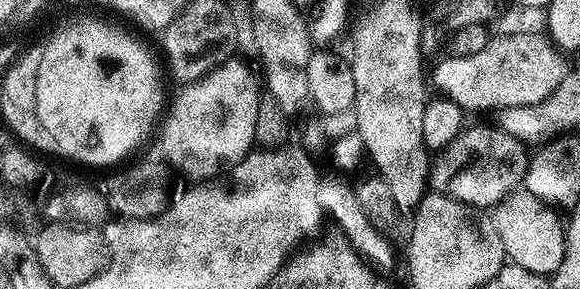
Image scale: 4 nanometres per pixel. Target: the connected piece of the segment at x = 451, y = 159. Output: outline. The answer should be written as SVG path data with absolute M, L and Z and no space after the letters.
M467 125L449 148L433 159L430 186L437 193L450 194L469 206L493 208L525 183L531 157L527 143L502 129L501 125Z

